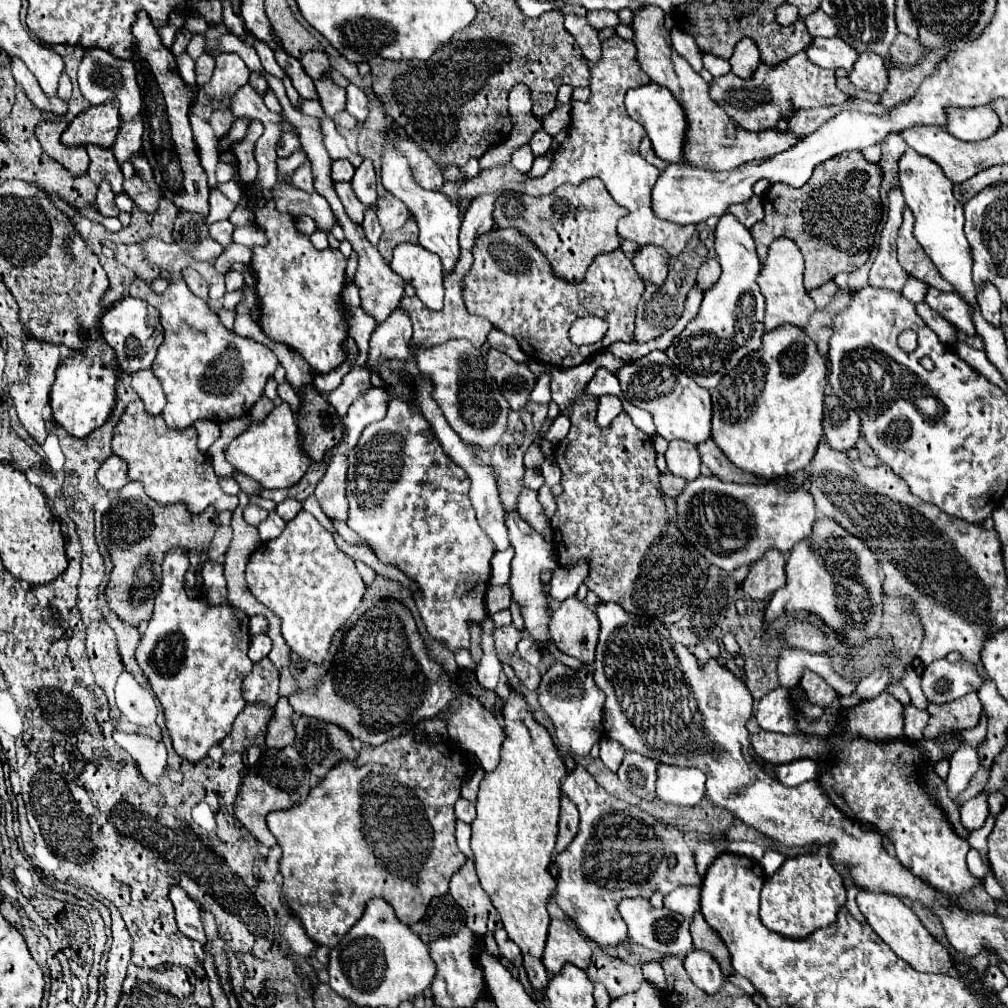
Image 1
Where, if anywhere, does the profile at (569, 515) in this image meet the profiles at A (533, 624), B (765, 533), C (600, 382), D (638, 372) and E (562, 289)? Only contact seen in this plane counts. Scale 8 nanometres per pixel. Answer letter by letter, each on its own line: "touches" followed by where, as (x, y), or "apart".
A: touches (556, 553)
B: touches (690, 543)
C: touches (592, 377)
D: touches (619, 367)
E: touches (569, 366)

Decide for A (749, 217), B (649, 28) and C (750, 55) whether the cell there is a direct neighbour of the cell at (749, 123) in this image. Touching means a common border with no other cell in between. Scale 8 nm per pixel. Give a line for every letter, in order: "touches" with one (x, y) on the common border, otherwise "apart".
A: apart
B: touches (732, 117)
C: touches (746, 78)

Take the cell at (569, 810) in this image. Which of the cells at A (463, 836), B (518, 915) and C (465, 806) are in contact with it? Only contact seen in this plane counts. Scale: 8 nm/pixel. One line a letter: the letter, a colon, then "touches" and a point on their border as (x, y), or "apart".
A: apart
B: touches (557, 822)
C: apart

